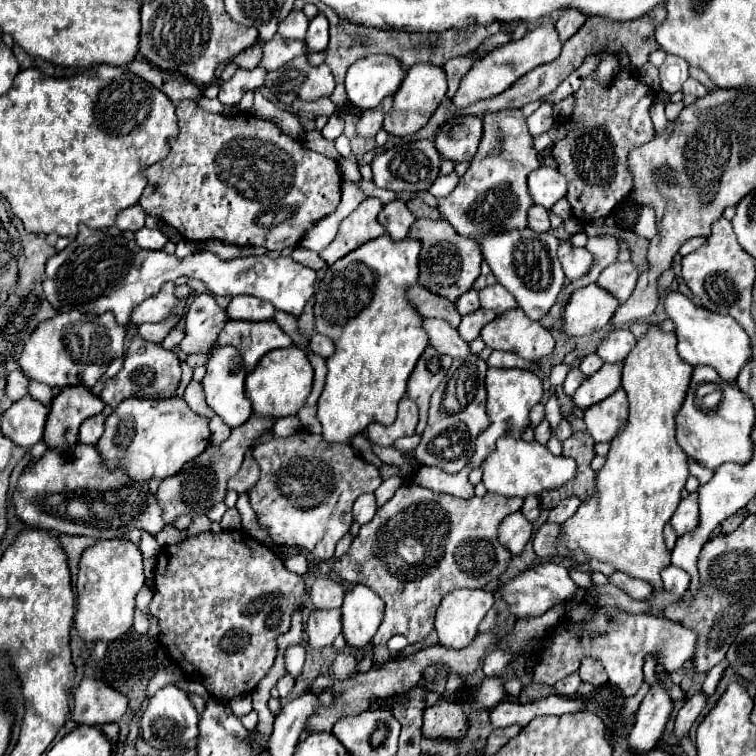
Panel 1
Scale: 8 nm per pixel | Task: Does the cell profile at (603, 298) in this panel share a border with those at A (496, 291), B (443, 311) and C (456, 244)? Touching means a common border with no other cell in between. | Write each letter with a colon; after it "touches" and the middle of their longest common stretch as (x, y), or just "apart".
A: apart
B: apart
C: apart

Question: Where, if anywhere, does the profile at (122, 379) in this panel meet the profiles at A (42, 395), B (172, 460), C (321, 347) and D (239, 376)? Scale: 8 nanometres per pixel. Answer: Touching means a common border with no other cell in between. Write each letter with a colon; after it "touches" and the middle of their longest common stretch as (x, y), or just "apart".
A: apart
B: touches (140, 398)
C: apart
D: apart

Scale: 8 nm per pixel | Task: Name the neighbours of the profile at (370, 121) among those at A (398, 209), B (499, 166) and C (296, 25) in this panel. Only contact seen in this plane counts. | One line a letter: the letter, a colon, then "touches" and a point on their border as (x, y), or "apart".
A: apart
B: apart
C: apart

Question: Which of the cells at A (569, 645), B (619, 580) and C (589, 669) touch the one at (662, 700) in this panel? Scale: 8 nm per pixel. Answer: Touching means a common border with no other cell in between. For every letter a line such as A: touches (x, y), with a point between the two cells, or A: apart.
A: touches (664, 666)
B: apart
C: apart

